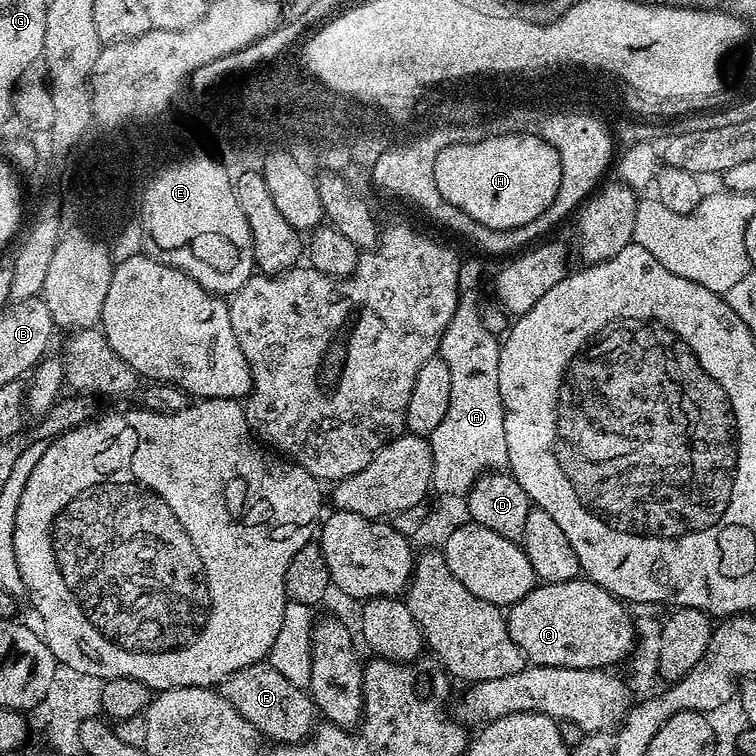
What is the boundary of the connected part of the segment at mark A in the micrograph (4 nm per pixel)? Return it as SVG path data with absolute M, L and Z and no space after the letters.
M462 296L450 324L440 339L438 355L450 369L449 409L441 425L428 438L432 450L432 488L439 495L467 495L473 482L486 471L503 469L508 465L506 450L505 410L498 389L498 358L500 345L497 335L487 330L482 310L474 298Z

